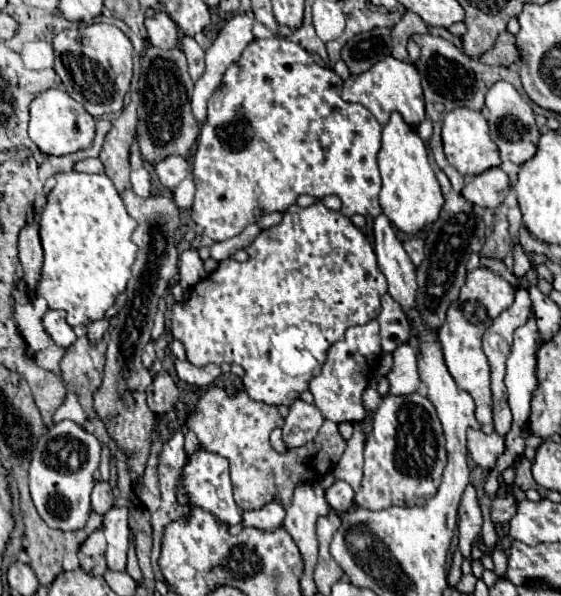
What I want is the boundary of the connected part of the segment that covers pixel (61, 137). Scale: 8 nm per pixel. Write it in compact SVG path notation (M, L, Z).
M48 89L30 105L30 127L28 127L30 139L38 145L42 153L48 155L66 155L80 149L88 149L94 139L94 117L88 115L88 111L72 101L72 97L62 89Z

